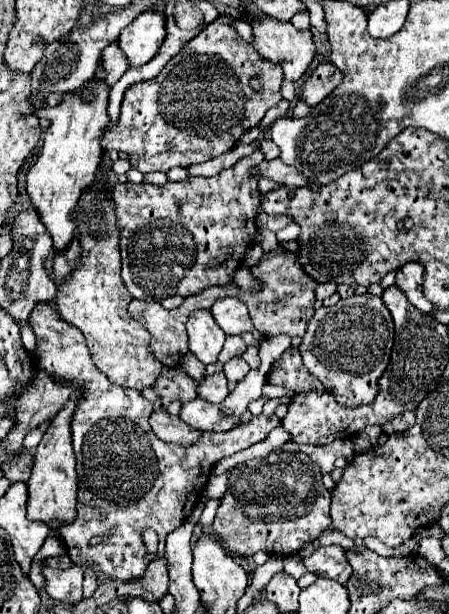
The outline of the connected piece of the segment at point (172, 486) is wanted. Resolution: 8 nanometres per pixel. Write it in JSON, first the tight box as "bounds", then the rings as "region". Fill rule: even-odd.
{"bounds":[29,303,281,585],"region":[[[45,303],[33,309],[29,321],[37,335],[37,367],[47,371],[55,381],[75,385],[75,389],[81,391],[77,411],[71,419],[71,439],[79,475],[77,519],[57,533],[67,553],[71,553],[71,561],[83,571],[93,571],[99,585],[105,579],[137,579],[145,573],[149,561],[165,555],[165,537],[197,507],[213,465],[223,457],[263,441],[271,429],[281,425],[281,419],[277,415],[251,417],[249,423],[239,423],[233,431],[203,433],[191,447],[165,443],[149,425],[153,405],[139,391],[113,385],[93,365],[85,337],[77,327],[65,323],[59,313]],[[145,529],[153,529],[159,535],[159,551],[155,555],[149,553],[143,543],[141,533]],[[97,535],[107,537],[99,545],[89,547],[89,539]]]}

